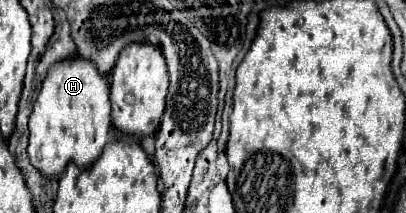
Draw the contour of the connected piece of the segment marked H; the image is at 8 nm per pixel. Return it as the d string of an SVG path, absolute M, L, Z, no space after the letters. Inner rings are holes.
M72 57L60 61L60 65L52 65L48 77L42 81L28 125L30 161L46 177L60 175L68 161L74 161L80 167L90 167L108 143L108 131L112 125L110 85L106 77L96 69L96 65L92 65L92 61L82 57Z

